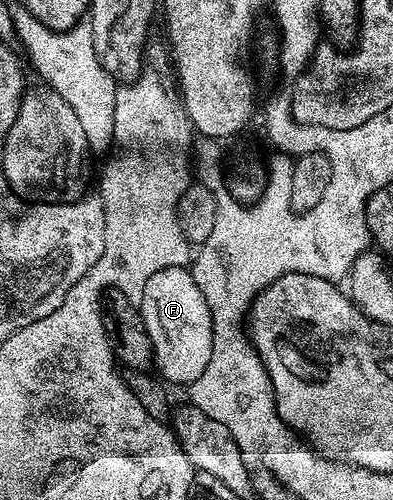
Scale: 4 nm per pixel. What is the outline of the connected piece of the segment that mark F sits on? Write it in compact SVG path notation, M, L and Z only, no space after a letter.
M168 267L151 273L139 306L143 325L147 325L151 337L153 361L160 378L169 385L193 384L199 373L207 369L207 361L211 361L213 334L211 309L207 309L207 301L203 301L203 293L199 293L199 285L195 285L192 270L189 267Z

